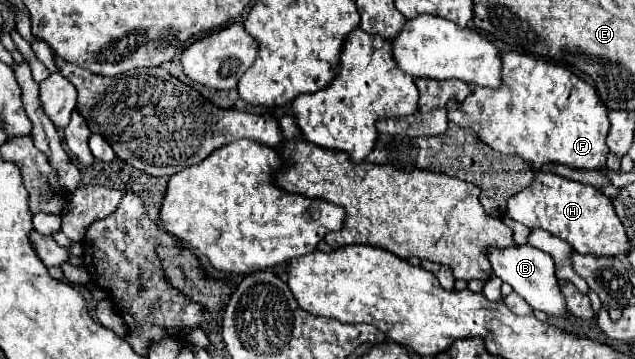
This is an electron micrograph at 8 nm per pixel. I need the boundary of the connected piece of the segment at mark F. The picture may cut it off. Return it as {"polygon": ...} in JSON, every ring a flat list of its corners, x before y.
{"polygon":[[516,51,504,53,502,63,502,87,494,91,472,85,472,93,462,103,448,107,448,119,460,127,472,127,478,137,494,151,522,157,532,165,532,171,538,171,546,163,568,165,572,169,602,169,608,155,606,135,610,131,610,121,608,109,600,101,596,89,560,65,552,65,530,55,518,55]]}

